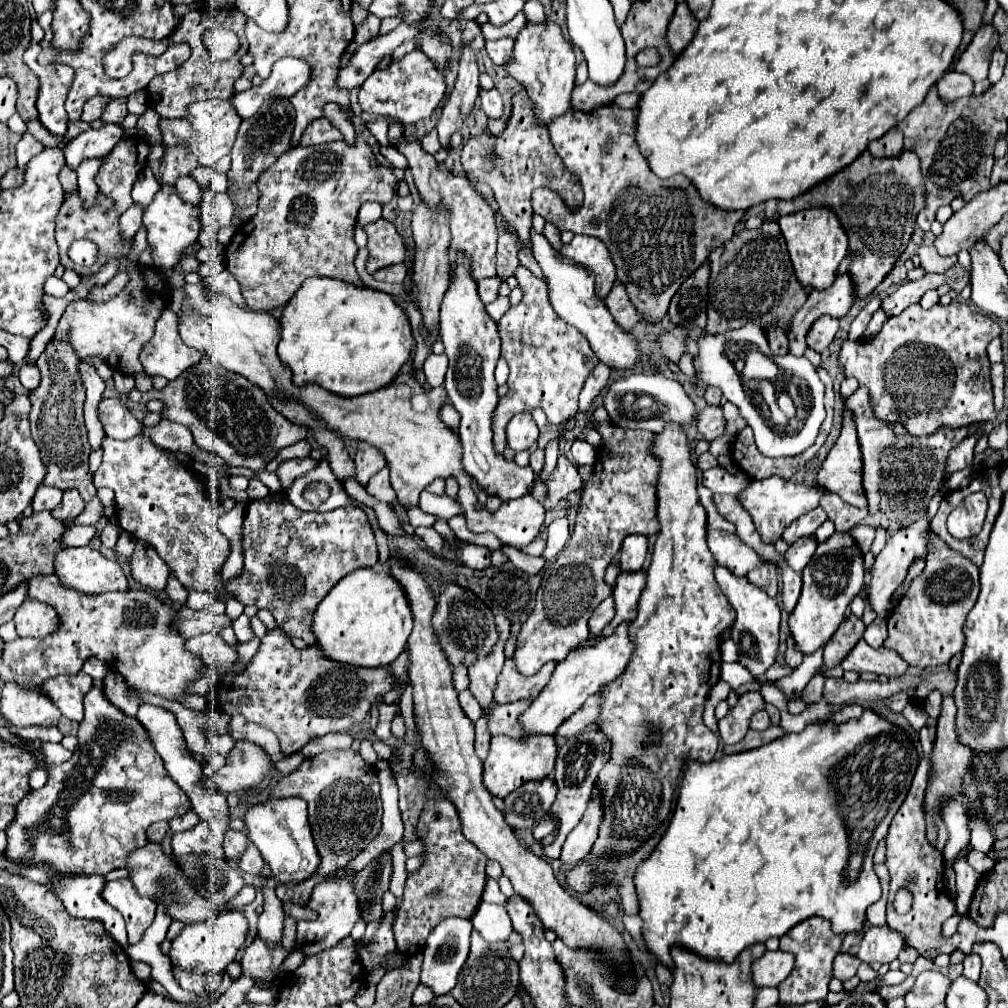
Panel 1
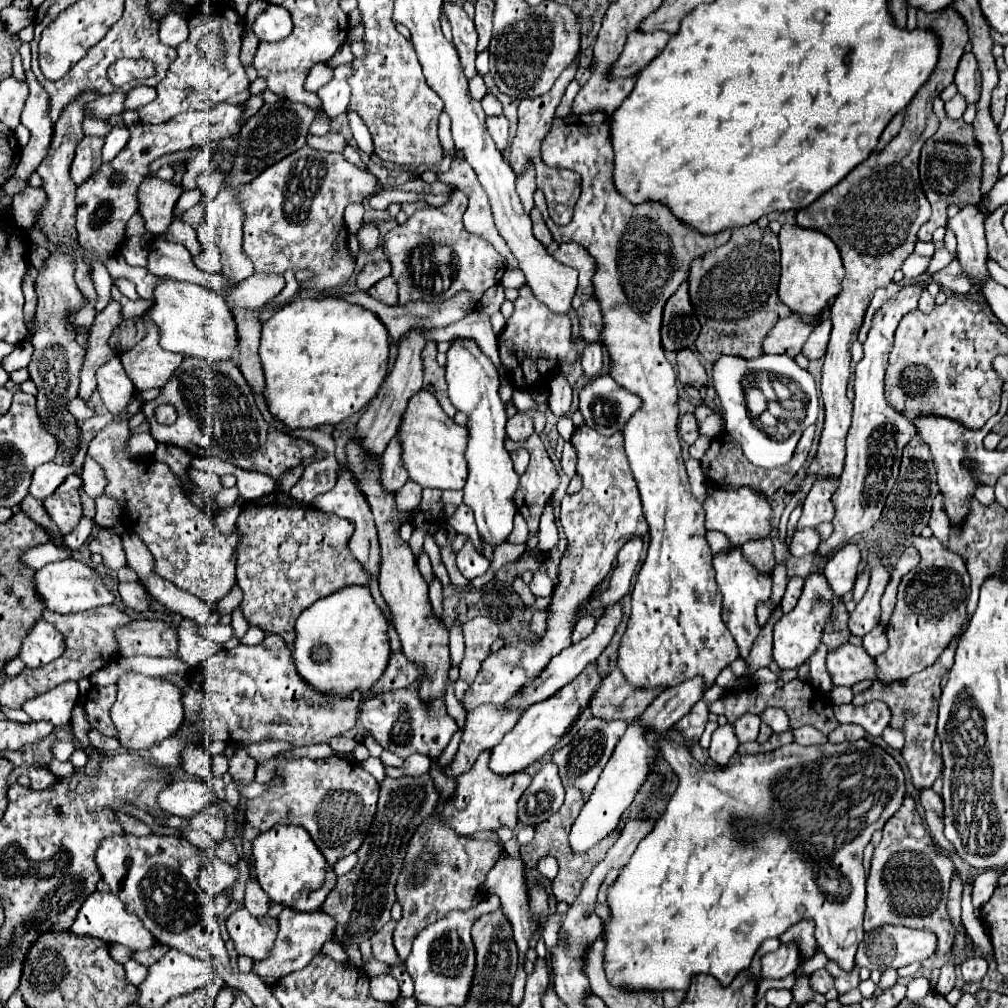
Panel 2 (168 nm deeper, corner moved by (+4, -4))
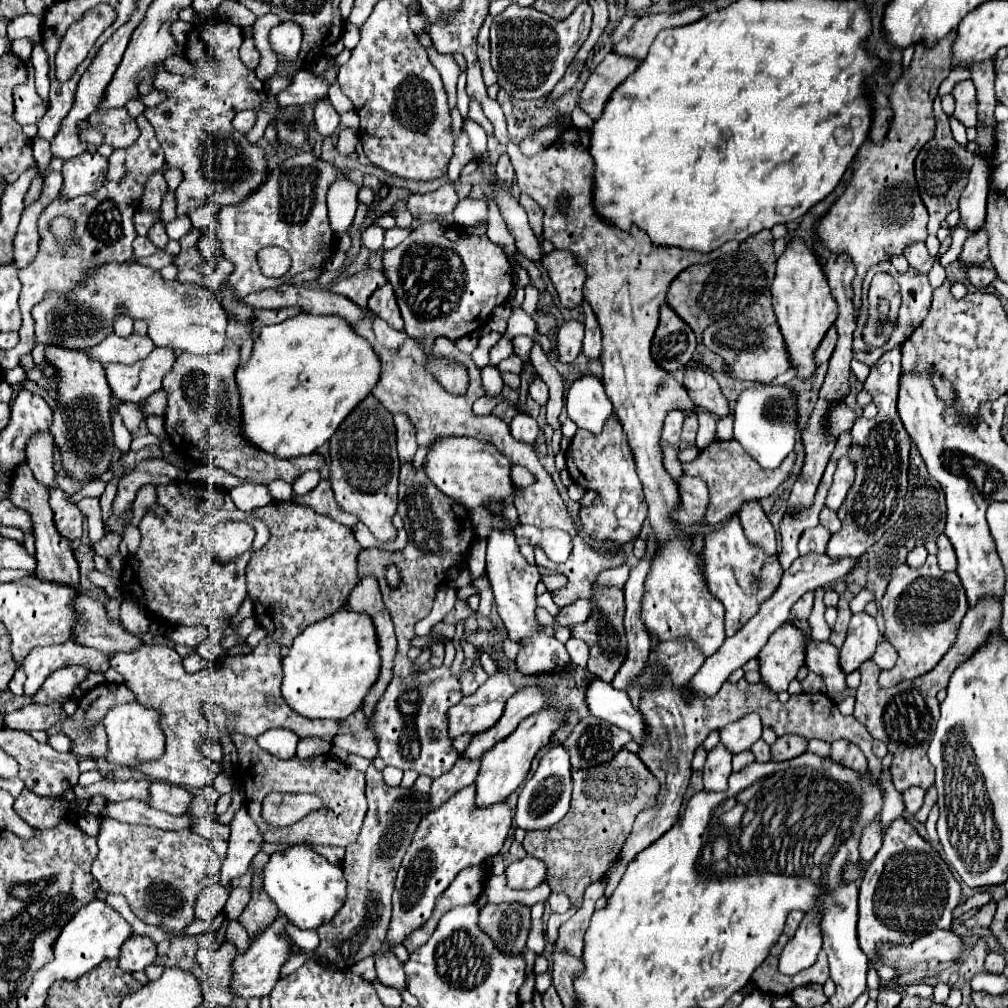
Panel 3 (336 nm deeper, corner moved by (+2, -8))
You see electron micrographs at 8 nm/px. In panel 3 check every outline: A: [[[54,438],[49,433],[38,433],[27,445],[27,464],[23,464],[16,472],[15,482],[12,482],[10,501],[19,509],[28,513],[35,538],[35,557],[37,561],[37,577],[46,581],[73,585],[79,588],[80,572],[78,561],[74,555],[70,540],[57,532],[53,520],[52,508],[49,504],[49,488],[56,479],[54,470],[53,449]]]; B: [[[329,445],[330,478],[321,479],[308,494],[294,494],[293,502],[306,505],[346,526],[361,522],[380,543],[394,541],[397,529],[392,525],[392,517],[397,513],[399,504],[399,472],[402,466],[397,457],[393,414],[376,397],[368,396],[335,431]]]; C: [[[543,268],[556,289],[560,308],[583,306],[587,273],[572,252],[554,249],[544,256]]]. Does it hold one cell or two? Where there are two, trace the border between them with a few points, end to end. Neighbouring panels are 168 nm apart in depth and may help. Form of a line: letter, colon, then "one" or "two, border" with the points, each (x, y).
A: two, border (27, 463), (35, 480), (48, 488)
B: two, border (329, 479), (336, 503), (344, 511), (354, 515), (359, 521)
C: one

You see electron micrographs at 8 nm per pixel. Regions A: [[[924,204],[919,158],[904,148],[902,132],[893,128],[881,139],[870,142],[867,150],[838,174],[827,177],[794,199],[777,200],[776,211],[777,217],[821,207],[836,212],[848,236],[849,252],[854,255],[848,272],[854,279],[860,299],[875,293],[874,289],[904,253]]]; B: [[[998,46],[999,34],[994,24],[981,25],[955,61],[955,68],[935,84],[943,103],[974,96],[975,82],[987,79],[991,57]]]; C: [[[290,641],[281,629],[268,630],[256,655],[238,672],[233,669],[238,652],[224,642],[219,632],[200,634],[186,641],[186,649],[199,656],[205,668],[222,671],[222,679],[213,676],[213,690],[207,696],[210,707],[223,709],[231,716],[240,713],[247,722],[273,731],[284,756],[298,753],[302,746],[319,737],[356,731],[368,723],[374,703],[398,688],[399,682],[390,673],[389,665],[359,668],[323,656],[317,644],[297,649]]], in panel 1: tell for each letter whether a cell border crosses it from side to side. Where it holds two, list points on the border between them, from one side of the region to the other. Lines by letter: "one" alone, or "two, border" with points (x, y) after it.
A: two, border (904, 148), (897, 156), (884, 158), (873, 156), (866, 150)
B: two, border (953, 69), (964, 72), (975, 81)
C: one

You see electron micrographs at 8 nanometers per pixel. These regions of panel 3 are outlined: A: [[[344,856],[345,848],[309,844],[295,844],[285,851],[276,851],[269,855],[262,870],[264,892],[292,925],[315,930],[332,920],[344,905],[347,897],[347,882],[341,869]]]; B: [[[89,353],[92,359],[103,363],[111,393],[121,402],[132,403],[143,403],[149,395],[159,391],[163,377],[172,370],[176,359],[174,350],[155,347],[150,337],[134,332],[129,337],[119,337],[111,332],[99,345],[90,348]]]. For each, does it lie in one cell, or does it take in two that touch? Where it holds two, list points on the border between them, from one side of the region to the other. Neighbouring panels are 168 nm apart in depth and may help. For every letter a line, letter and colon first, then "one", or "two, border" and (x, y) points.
A: two, border (310, 848), (326, 857), (341, 867)
B: two, border (155, 347), (144, 358), (131, 363), (107, 362), (103, 364)

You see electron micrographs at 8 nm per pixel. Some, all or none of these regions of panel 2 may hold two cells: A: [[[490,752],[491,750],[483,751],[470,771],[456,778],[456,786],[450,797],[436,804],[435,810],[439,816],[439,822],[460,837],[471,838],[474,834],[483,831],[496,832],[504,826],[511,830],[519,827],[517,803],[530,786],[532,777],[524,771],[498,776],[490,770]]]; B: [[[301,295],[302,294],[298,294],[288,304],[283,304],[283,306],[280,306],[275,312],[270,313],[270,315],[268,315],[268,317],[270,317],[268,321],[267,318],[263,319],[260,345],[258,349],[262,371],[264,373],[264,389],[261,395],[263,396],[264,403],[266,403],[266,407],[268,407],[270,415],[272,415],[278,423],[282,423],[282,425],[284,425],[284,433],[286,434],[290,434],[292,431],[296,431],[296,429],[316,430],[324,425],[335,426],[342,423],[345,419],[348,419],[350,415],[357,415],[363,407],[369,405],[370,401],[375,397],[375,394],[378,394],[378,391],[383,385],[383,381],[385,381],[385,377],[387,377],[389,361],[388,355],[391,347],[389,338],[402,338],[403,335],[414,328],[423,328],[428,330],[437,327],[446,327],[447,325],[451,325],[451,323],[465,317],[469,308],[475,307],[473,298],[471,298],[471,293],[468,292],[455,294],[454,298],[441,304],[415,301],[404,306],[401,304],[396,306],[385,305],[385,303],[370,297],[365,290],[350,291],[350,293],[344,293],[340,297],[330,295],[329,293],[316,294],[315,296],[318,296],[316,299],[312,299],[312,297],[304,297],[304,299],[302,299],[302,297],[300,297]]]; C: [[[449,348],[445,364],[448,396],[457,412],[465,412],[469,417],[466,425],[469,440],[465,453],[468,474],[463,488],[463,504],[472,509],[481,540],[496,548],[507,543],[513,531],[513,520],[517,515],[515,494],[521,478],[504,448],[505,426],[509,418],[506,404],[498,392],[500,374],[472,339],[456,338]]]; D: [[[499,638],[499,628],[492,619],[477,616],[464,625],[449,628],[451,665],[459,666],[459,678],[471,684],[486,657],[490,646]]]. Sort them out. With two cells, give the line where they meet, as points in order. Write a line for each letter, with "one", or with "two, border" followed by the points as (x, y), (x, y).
A: one
B: two, border (340, 297), (372, 312), (381, 321), (389, 337)
C: one
D: two, border (461, 625), (465, 646), (459, 665)

